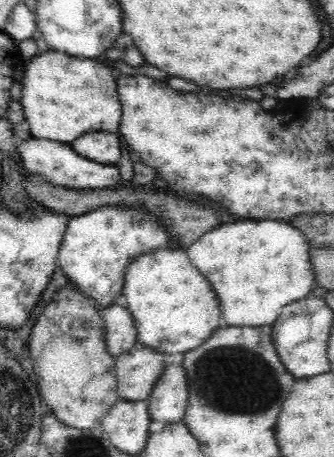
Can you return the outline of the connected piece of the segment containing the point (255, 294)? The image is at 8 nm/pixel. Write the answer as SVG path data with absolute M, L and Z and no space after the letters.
M240 220L205 232L186 252L192 264L209 280L217 299L221 299L222 323L231 327L272 326L281 313L281 307L311 296L316 287L316 275L312 268L310 251L312 244L304 233L290 223L281 220Z

